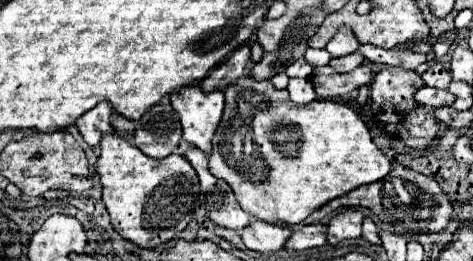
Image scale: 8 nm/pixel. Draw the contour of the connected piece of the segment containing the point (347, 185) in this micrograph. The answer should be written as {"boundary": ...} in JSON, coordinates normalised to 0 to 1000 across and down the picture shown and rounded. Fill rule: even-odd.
{"boundary":[[[493,318],[476,341],[476,433],[450,525],[450,579],[442,594],[446,663],[471,678],[488,709],[514,808],[560,854],[628,862],[700,762],[822,670],[827,617],[789,548],[776,479],[738,402],[691,379],[670,379],[653,402],[556,387],[556,326],[539,326],[539,349],[543,356],[535,356],[531,318]]]}

